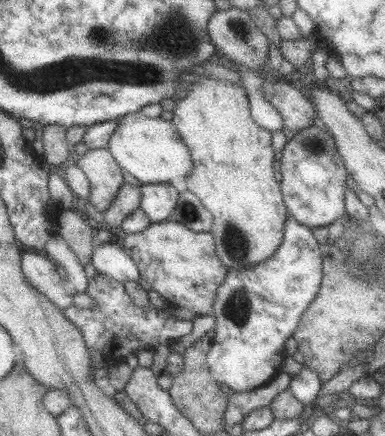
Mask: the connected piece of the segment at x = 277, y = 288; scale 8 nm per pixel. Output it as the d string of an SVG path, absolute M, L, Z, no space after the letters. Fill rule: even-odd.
M289 214L281 241L278 250L268 260L242 270L230 269L218 287L212 305L211 315L216 318L216 335L211 339L207 365L213 379L233 392L249 392L263 387L281 371L287 357L284 342L296 332L302 315L316 298L322 284L324 249L318 244L313 228L300 224Z

